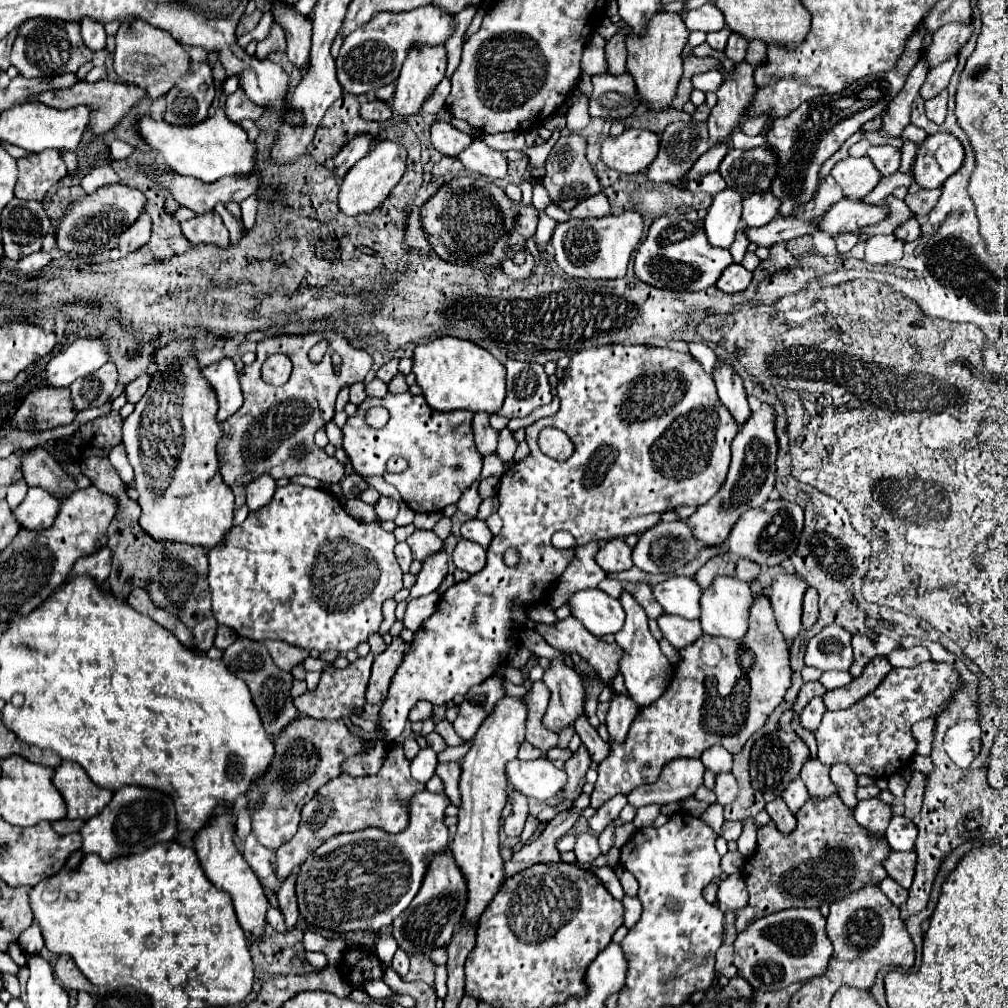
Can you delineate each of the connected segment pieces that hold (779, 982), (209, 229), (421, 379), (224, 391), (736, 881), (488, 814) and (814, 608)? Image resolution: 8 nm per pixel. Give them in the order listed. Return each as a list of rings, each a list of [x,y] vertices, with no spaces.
[[[784,909],[750,923],[734,941],[738,975],[746,979],[754,991],[778,991],[792,983],[806,983],[824,975],[832,955],[832,943],[824,927],[826,919],[818,909]]]
[[[206,213],[198,215],[190,221],[180,223],[182,233],[190,241],[192,247],[198,245],[216,245],[220,249],[226,249],[230,245],[228,241],[228,229],[224,227],[222,219],[216,213]]]
[[[442,337],[434,343],[418,345],[412,359],[412,373],[416,375],[416,383],[422,387],[422,395],[434,411],[462,409],[494,415],[502,407],[506,395],[506,369],[498,359],[494,359],[476,343],[456,337]]]
[[[220,359],[214,365],[202,369],[202,375],[206,381],[210,381],[210,387],[216,393],[216,399],[218,399],[216,419],[218,419],[218,423],[222,423],[230,415],[234,415],[242,407],[242,401],[244,401],[234,361]]]
[[[730,875],[720,883],[718,903],[724,911],[734,911],[734,913],[740,911],[740,907],[746,907],[748,891],[742,875]]]
[[[504,697],[498,701],[494,715],[482,723],[474,737],[472,749],[462,759],[460,775],[460,813],[458,813],[458,831],[450,843],[450,853],[458,863],[466,885],[468,885],[468,903],[464,911],[464,923],[480,923],[482,911],[490,905],[494,895],[500,891],[504,875],[504,859],[500,857],[500,813],[508,799],[508,781],[504,775],[504,765],[516,757],[518,747],[524,741],[524,721],[526,707],[522,697]]]
[[[806,589],[802,625],[804,625],[804,629],[810,629],[810,627],[814,627],[816,621],[818,621],[818,593],[816,593],[816,589]]]

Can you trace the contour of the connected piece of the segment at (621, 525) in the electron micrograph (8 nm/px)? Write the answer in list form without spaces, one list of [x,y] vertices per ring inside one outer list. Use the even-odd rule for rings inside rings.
[[[600,345],[582,349],[570,357],[564,377],[558,381],[556,393],[560,397],[560,411],[556,415],[538,419],[526,429],[530,455],[514,463],[500,479],[498,515],[502,517],[504,527],[488,547],[486,567],[480,573],[470,575],[470,579],[452,585],[440,597],[434,615],[428,617],[414,633],[414,639],[392,677],[388,697],[382,703],[374,751],[346,759],[346,763],[342,763],[342,773],[352,777],[378,773],[386,759],[388,747],[404,731],[408,713],[418,701],[446,705],[456,695],[466,695],[470,687],[492,677],[496,669],[508,661],[510,649],[520,641],[520,627],[514,623],[512,605],[522,607],[524,611],[544,605],[548,601],[552,583],[560,579],[562,571],[574,557],[574,549],[556,549],[552,545],[552,535],[556,531],[572,533],[576,545],[640,535],[658,525],[666,511],[674,511],[676,507],[684,505],[704,505],[726,481],[730,443],[738,433],[738,427],[730,411],[720,403],[714,391],[714,379],[704,373],[690,353],[646,345]],[[544,427],[556,427],[570,437],[574,443],[574,453],[570,459],[554,461],[540,451],[538,435]],[[508,549],[516,549],[520,555],[520,563],[514,567],[504,563],[504,553]]]

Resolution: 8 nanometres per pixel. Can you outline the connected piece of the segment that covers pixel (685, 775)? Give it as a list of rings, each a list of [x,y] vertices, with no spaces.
[[[676,759],[674,763],[668,763],[666,769],[662,769],[658,783],[634,789],[628,795],[628,805],[638,809],[652,803],[662,805],[684,801],[692,797],[694,791],[702,785],[704,771],[706,769],[700,759]]]

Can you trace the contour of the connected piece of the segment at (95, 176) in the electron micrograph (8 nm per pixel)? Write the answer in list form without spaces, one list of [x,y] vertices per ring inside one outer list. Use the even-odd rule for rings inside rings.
[[[96,165],[92,167],[80,181],[80,187],[84,189],[86,195],[96,193],[98,189],[106,187],[106,185],[114,185],[120,183],[120,177],[116,175],[116,171],[110,165]]]

